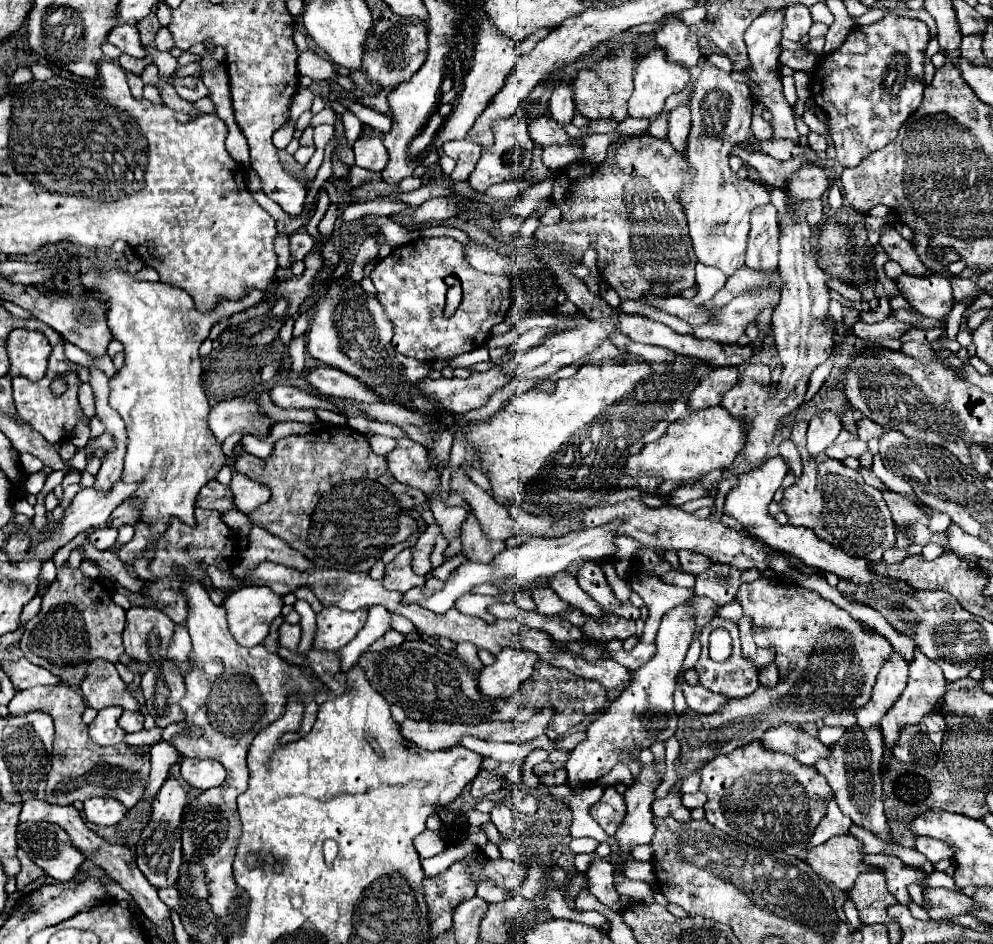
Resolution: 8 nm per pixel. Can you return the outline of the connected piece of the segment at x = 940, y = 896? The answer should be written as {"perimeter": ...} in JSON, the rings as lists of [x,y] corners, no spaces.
{"perimeter":[[[926,888],[924,890],[924,910],[932,920],[940,920],[946,916],[966,914],[974,906],[970,896],[964,896],[962,892],[948,890],[948,888]]]}

